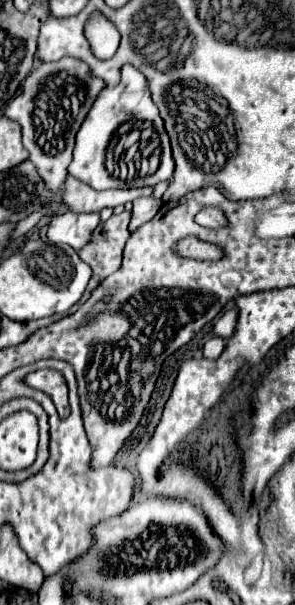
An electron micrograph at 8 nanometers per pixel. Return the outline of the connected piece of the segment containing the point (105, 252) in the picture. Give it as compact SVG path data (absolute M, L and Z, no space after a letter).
M123 211L119 215L113 215L105 223L99 223L99 227L93 231L91 241L83 249L79 249L79 257L93 269L87 291L95 289L105 277L119 269L123 247L131 235L127 229L129 219L131 213Z

